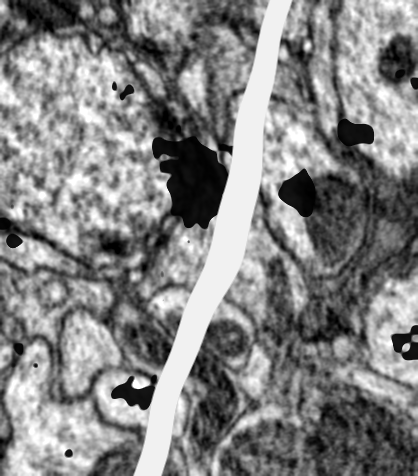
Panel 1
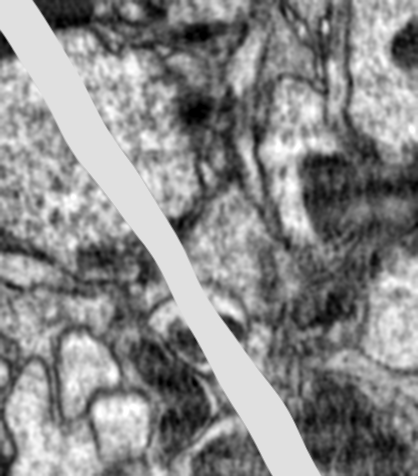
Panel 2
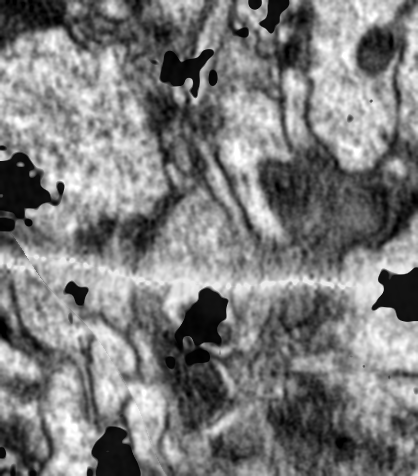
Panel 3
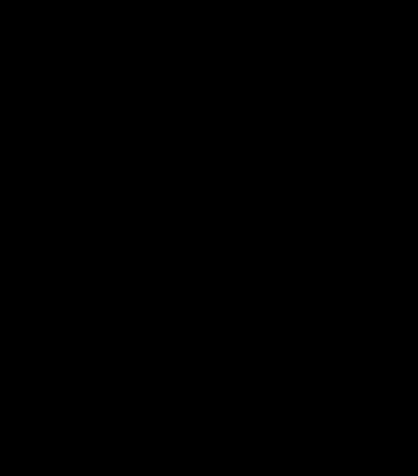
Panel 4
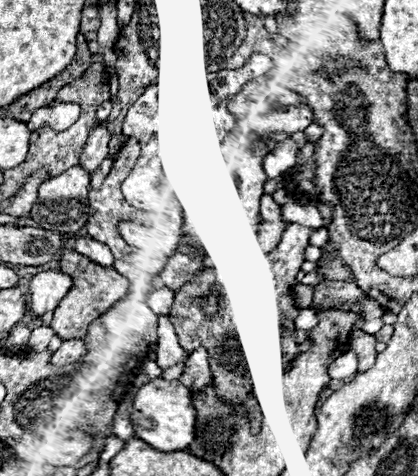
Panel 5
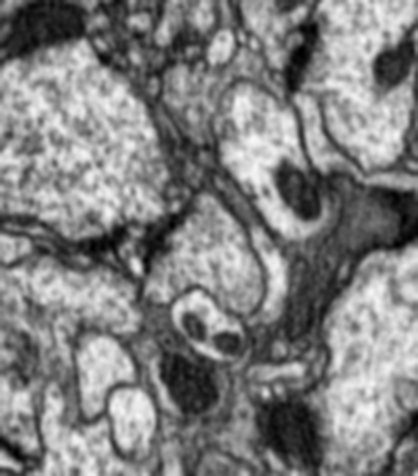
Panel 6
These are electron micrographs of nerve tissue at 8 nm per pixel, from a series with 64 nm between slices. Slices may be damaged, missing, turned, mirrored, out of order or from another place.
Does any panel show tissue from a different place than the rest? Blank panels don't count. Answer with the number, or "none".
5

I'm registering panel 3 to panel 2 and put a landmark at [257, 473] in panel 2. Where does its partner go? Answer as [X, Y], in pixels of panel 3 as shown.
[277, 455]

